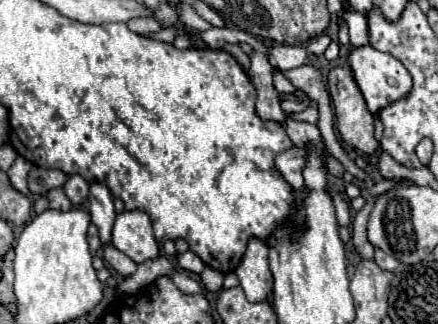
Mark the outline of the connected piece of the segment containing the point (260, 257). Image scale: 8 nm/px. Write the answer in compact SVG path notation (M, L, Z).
M249 239L245 255L235 269L235 275L239 277L239 285L251 303L263 301L271 295L273 277L267 259L267 245L261 239Z

